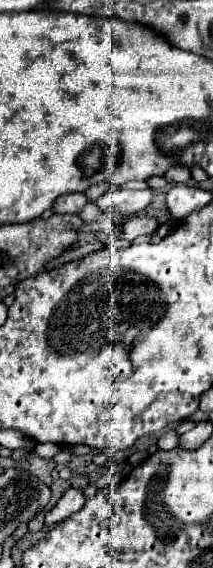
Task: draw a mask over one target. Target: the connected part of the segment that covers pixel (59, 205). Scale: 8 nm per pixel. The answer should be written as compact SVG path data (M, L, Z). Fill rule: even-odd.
M66 194L54 202L52 212L54 214L80 214L86 202L88 202L86 194Z

